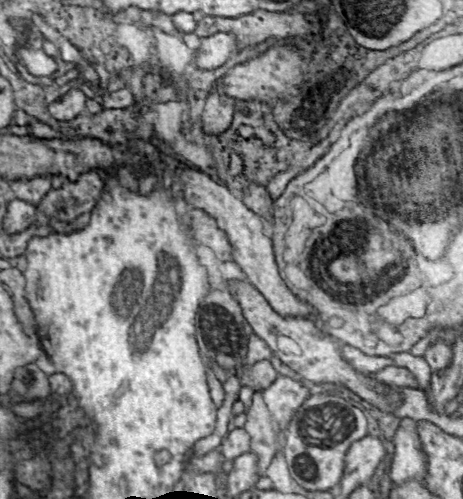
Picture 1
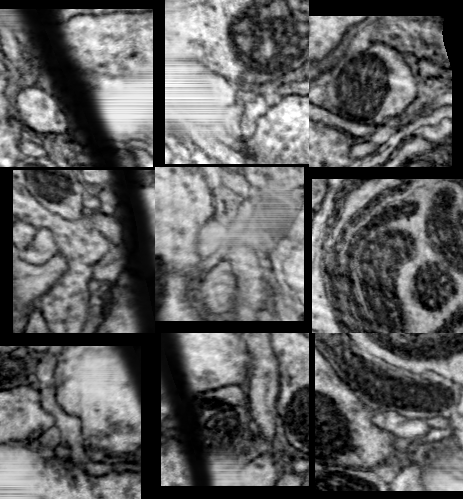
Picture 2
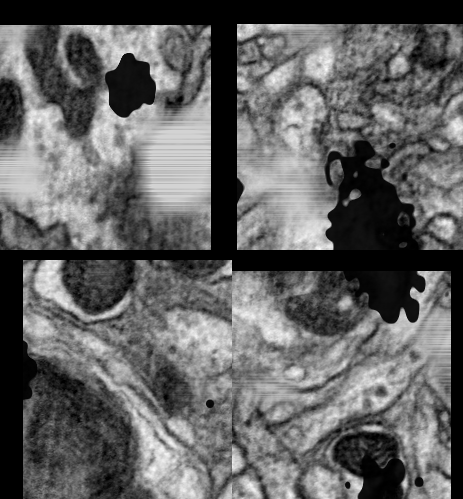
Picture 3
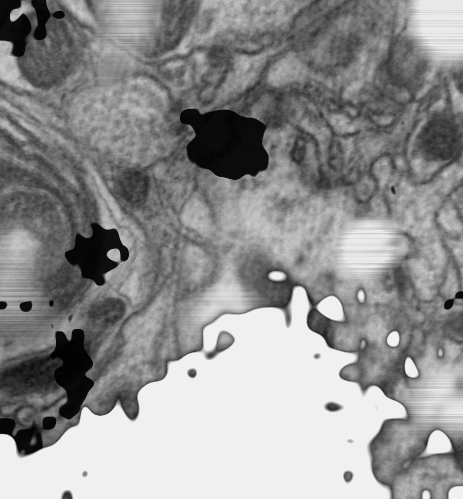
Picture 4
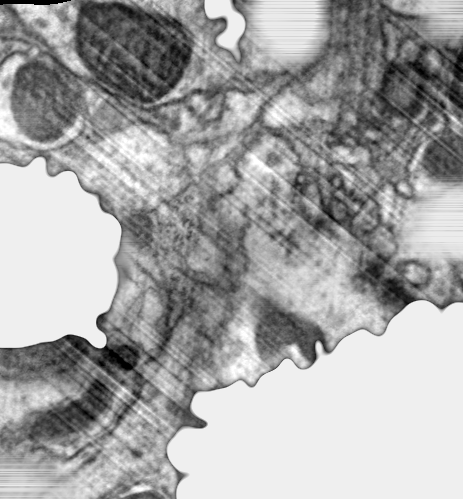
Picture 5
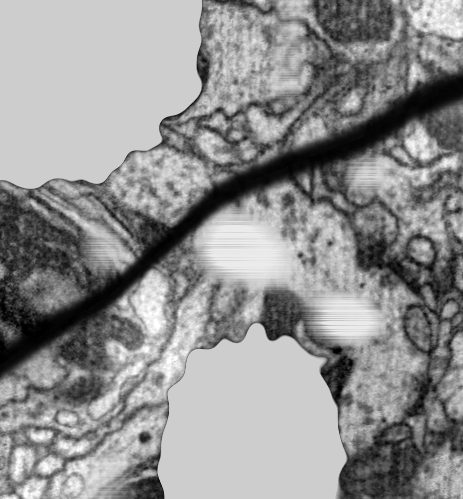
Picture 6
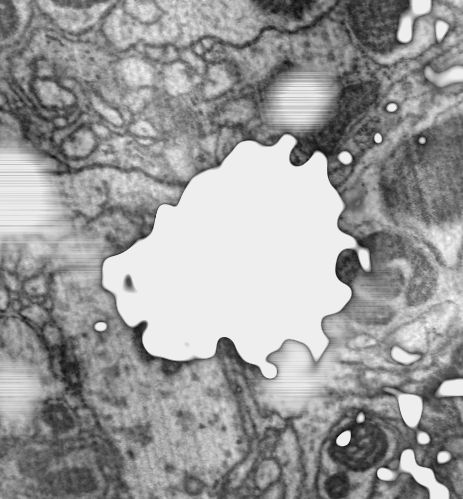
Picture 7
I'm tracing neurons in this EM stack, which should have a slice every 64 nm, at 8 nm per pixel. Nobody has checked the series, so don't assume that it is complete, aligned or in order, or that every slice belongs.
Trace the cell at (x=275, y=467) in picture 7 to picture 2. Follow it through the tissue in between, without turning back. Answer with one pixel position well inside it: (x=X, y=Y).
(x=258, y=476)

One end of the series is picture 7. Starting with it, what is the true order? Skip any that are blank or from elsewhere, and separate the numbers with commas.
7, 1, 3, 6, 5, 4, 2

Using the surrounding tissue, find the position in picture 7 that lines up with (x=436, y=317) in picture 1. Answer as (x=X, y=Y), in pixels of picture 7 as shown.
(x=461, y=332)

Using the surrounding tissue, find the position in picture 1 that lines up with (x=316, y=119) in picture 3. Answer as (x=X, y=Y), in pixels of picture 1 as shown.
(x=144, y=97)

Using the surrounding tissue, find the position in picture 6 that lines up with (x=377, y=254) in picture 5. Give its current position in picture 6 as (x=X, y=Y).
(x=378, y=229)

